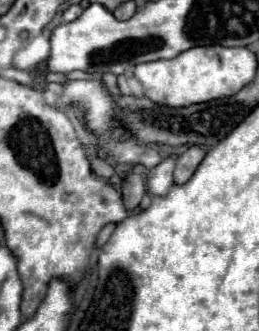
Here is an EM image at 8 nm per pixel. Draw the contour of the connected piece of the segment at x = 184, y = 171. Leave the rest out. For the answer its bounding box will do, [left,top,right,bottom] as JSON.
[174,145,206,183]

